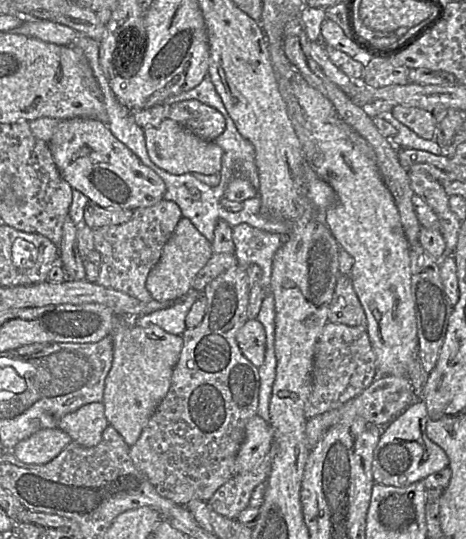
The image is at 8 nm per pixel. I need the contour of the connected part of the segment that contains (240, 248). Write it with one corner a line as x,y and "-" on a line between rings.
240,223
232,228
232,239
238,265
242,267
258,265
262,271
262,284
269,286
273,257
286,240
286,235
263,231
247,223

